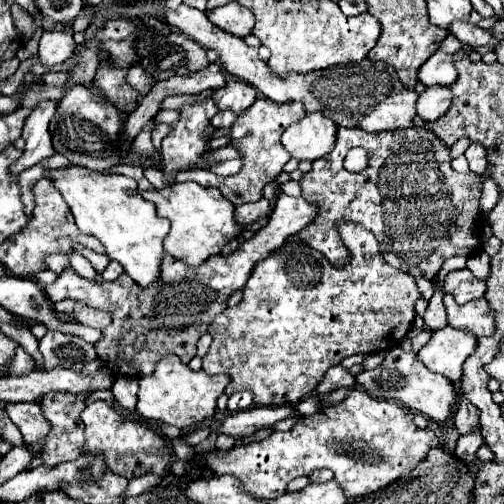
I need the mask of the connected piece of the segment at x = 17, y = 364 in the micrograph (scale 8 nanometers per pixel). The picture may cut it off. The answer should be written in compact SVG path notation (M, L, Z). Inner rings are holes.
M18 347L16 357L12 361L12 369L10 369L8 375L24 375L24 373L30 373L34 369L32 365L34 365L34 359L22 347Z

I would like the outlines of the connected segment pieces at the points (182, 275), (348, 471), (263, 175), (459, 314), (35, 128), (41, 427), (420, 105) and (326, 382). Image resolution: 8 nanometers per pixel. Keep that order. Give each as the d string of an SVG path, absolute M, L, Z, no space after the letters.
M280 193L268 225L256 231L250 241L242 243L240 249L228 257L216 255L210 257L204 265L192 267L164 251L160 277L148 289L140 289L140 285L136 285L136 281L132 281L132 277L126 273L122 273L116 281L96 283L78 277L72 269L66 269L52 285L46 285L44 291L50 301L58 301L58 297L72 297L94 309L112 313L112 323L94 343L96 355L102 361L100 367L112 373L112 379L120 375L144 377L154 371L156 363L164 355L176 353L182 363L190 363L190 359L196 355L198 339L208 331L212 319L226 309L230 295L246 285L256 261L262 261L280 249L286 239L300 233L316 217L316 213L316 207L306 199Z
M354 389L342 403L300 417L290 431L274 431L252 445L212 451L194 459L208 465L214 475L234 475L251 496L262 499L280 497L292 479L322 467L334 471L334 479L348 499L366 497L410 473L432 447L438 447L438 437L430 429L418 429L412 419L414 415L400 403L372 399Z
M258 99L248 111L240 113L236 123L230 127L232 145L242 151L242 161L244 161L242 171L234 177L218 177L218 175L193 175L194 170L189 169L177 173L175 182L194 181L204 187L218 187L232 205L258 201L262 197L264 185L274 181L282 173L282 167L286 165L286 161L290 159L288 151L280 143L280 135L286 131L286 127L300 121L304 115L306 115L306 111L300 103L282 103L280 105L280 103L274 103L268 99Z
M444 295L444 307L448 323L454 329L470 329L476 337L490 337L496 331L492 309L488 309L488 301L484 301L484 297L458 305L452 295Z
M44 101L30 113L30 117L26 119L24 129L22 129L26 147L22 151L22 157L10 165L12 175L20 175L22 171L30 169L32 165L40 163L42 159L48 159L54 155L52 139L50 139L50 131L48 131L48 121L52 119L54 113L56 113L54 101Z
M4 403L4 411L10 421L20 429L24 443L30 445L42 437L48 437L50 425L36 403Z
M426 87L426 91L416 101L416 113L424 121L440 119L452 103L452 91L448 87Z
M334 365L332 369L328 369L324 379L320 379L320 385L316 385L316 393L322 399L324 395L328 395L340 387L352 387L352 385L356 385L356 381L350 375L350 371L344 369L342 365Z

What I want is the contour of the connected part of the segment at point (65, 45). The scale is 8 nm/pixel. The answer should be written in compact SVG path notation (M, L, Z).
M44 31L42 39L40 39L40 51L38 51L38 57L40 57L40 63L50 69L54 65L60 65L64 63L66 59L70 59L70 55L74 53L74 39L72 39L72 33L50 33L50 31Z

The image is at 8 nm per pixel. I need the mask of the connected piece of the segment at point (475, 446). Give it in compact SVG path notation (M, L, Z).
M474 431L470 435L462 435L458 439L458 445L456 445L456 455L460 461L466 461L466 465L470 469L476 467L476 451L480 449L482 445L482 439L480 439L480 431Z

